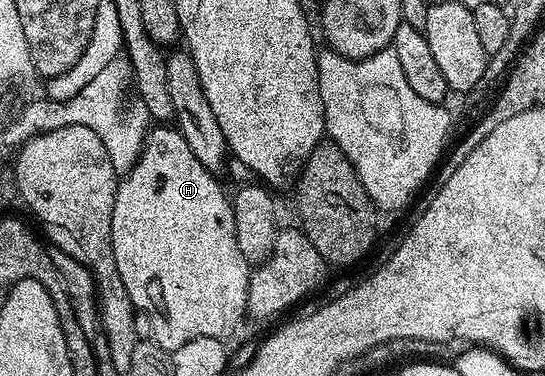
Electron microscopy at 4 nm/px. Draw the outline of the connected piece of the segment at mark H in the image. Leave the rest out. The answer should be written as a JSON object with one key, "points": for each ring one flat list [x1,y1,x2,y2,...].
{"points":[[157,124,152,127,146,133,145,143,141,145,141,155,139,156,139,160,134,166,129,170,129,173,124,175,118,181,117,184,117,195,115,196,115,212,111,212,111,248,115,248,115,265,119,268,119,276,123,276,123,285,127,287,127,296,131,296,131,300,133,301,134,307,138,311,141,310,143,313,149,317,149,330,151,333,152,341,158,342,164,350,167,351,175,351,179,348,183,348,183,344,191,344,191,340,199,340,200,338,220,338,224,339,226,337,225,334,229,334,233,329,236,328,237,325,241,322,241,317,246,317,247,311,245,309,245,305,247,304,247,296,249,295,249,275,251,273,251,267,249,261,245,259,243,256,243,252,239,252,239,240,235,240,235,216,233,215,233,204,230,198,230,195,225,194,225,190,220,186,218,175,211,173,207,170,207,168,203,168,203,164,199,164,198,157,191,152,190,145,187,144,187,141,184,140,180,131,177,129,176,125,173,124]]}

